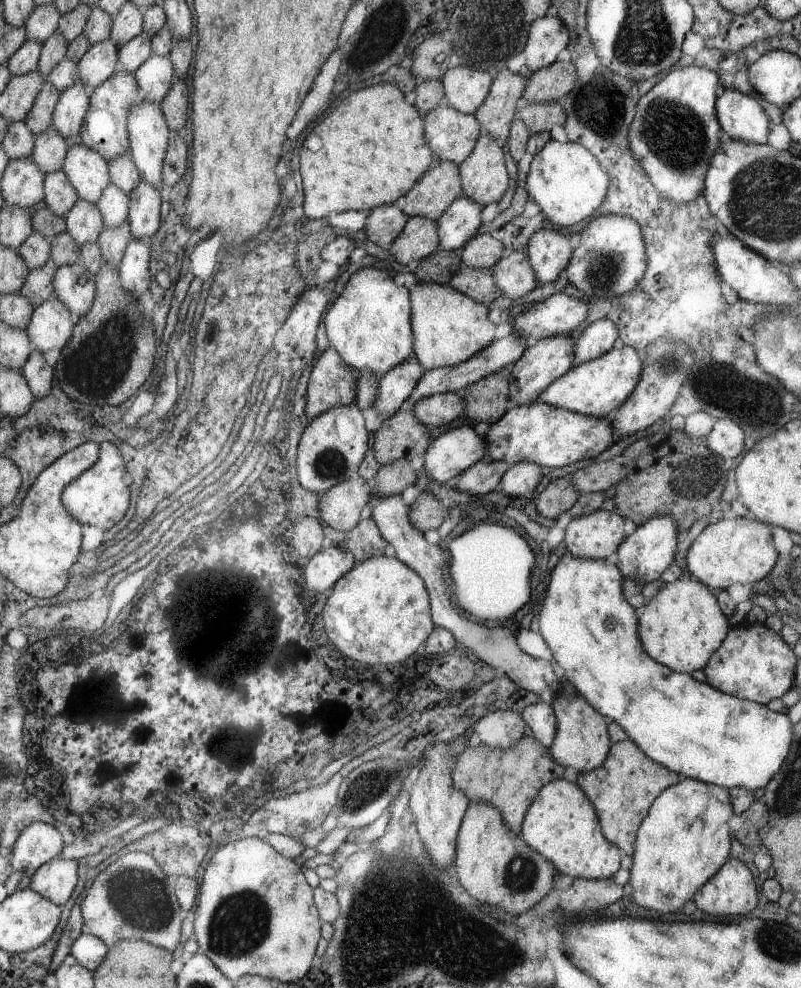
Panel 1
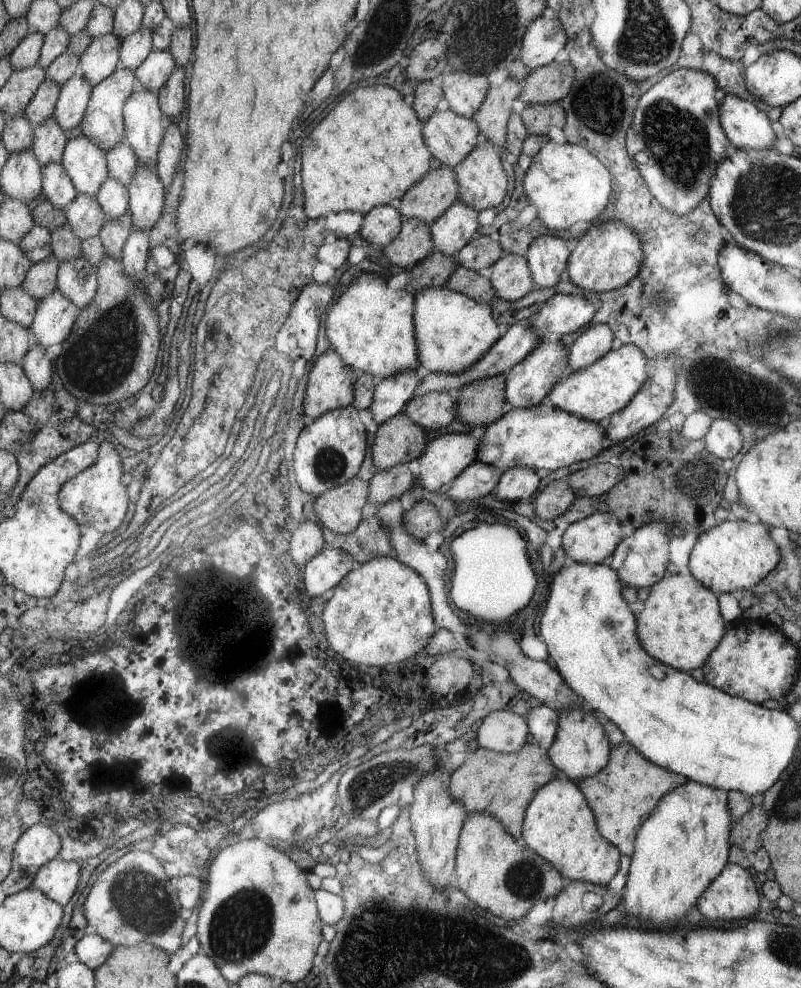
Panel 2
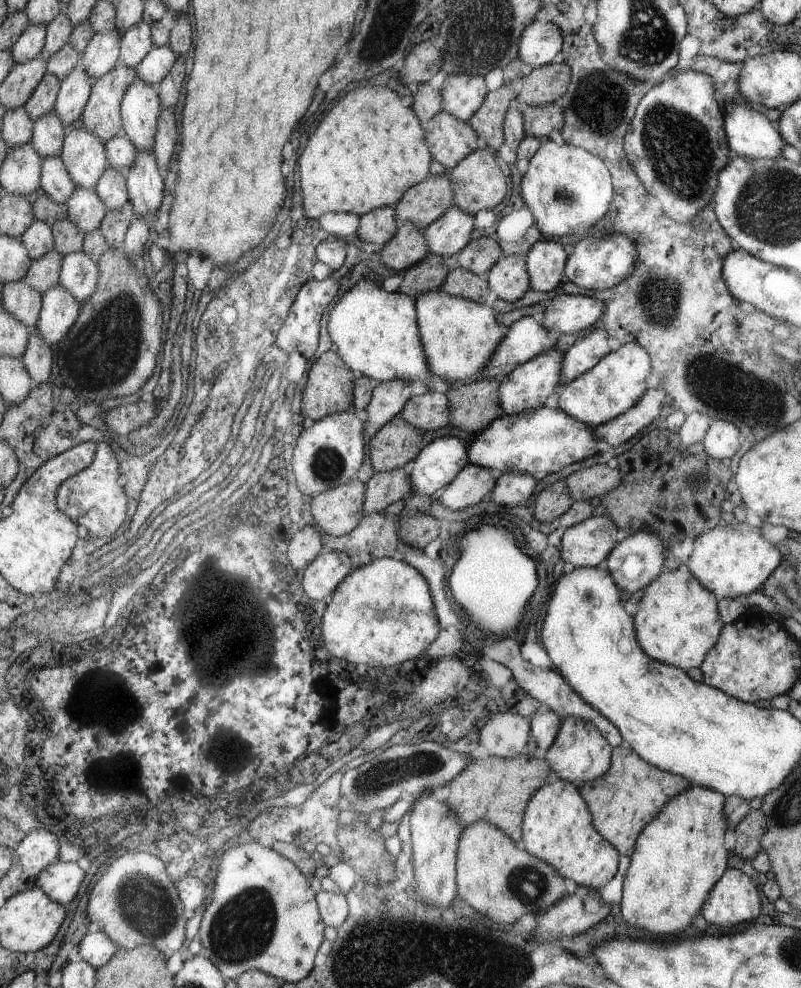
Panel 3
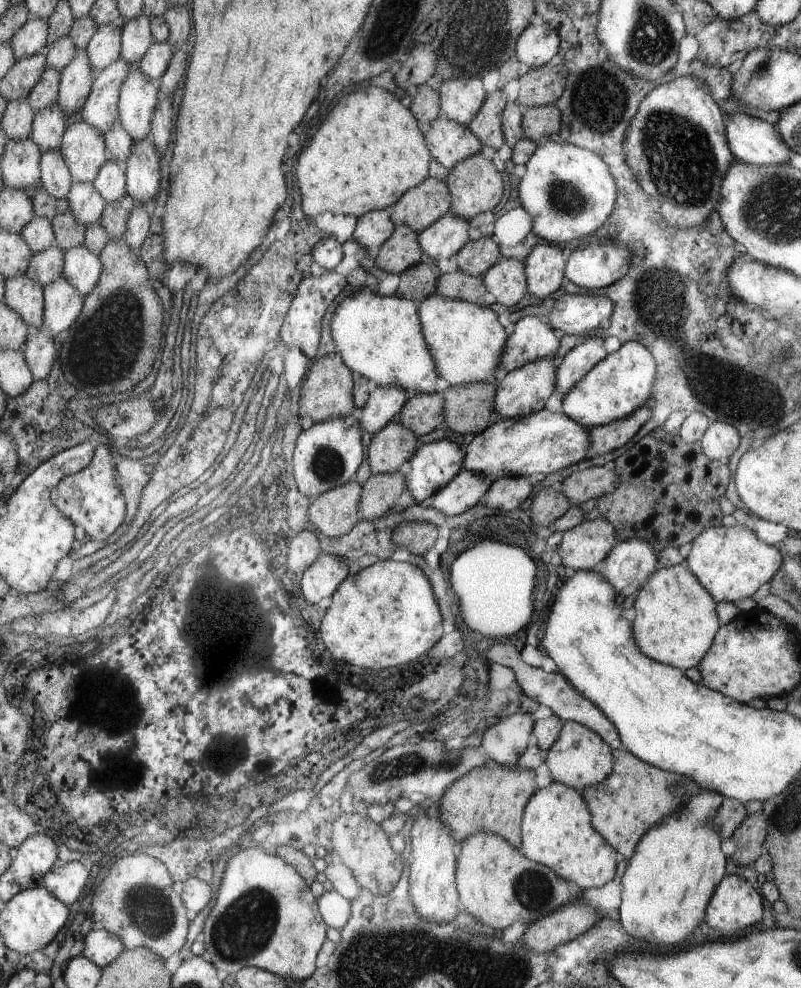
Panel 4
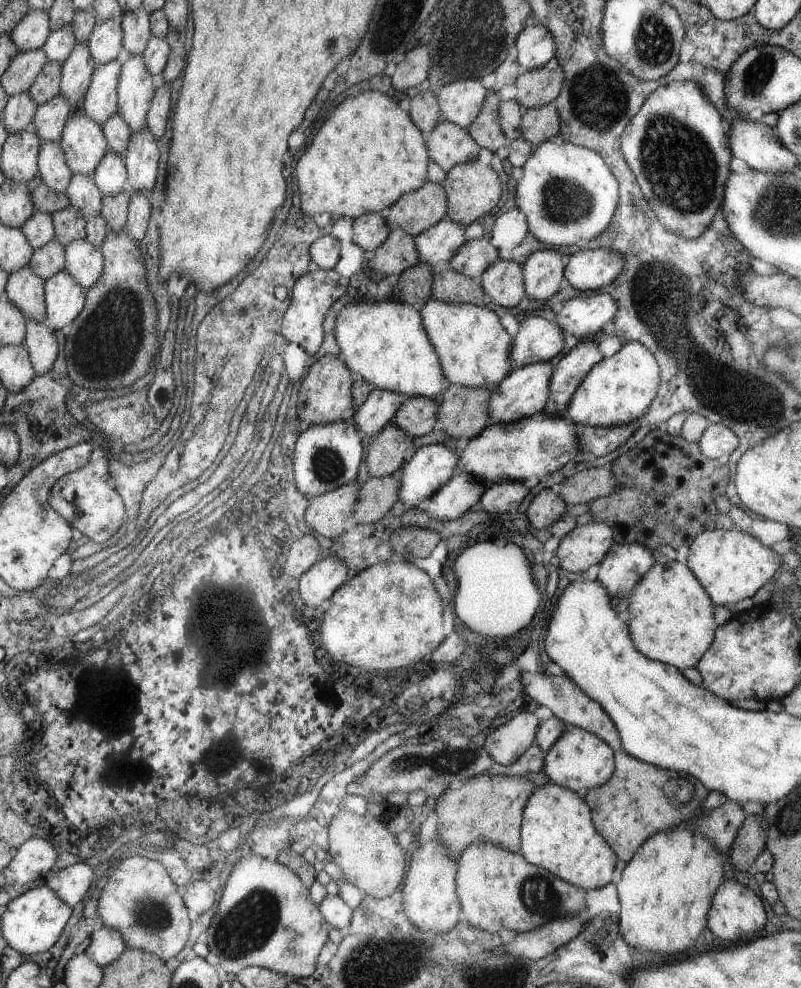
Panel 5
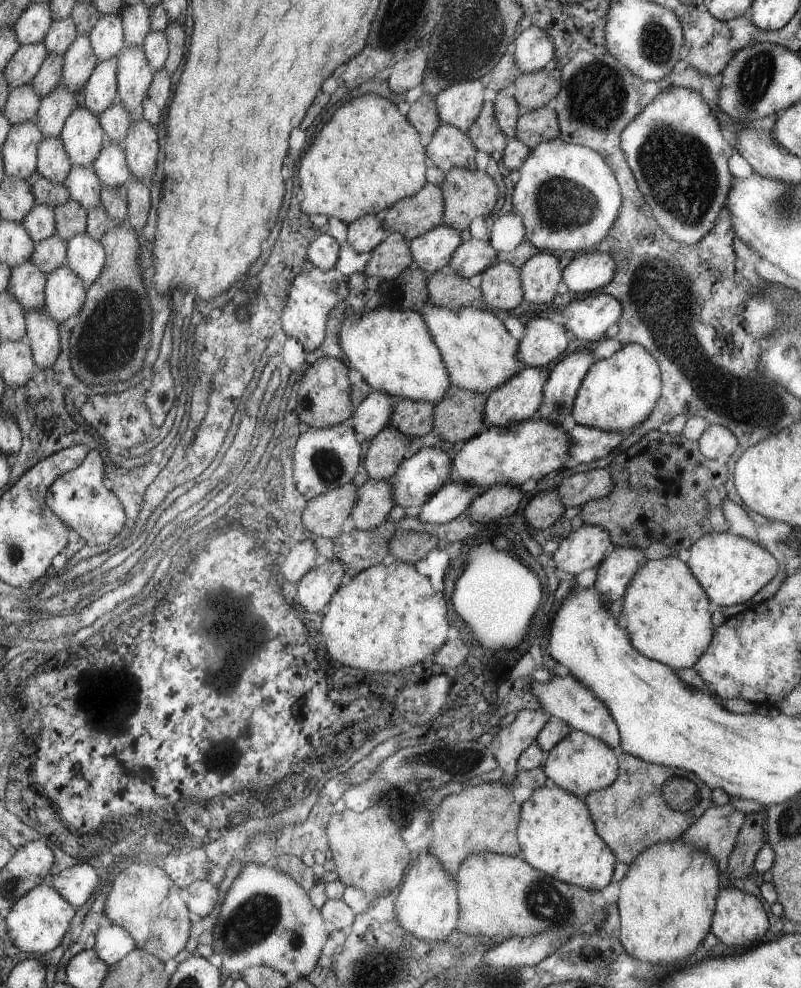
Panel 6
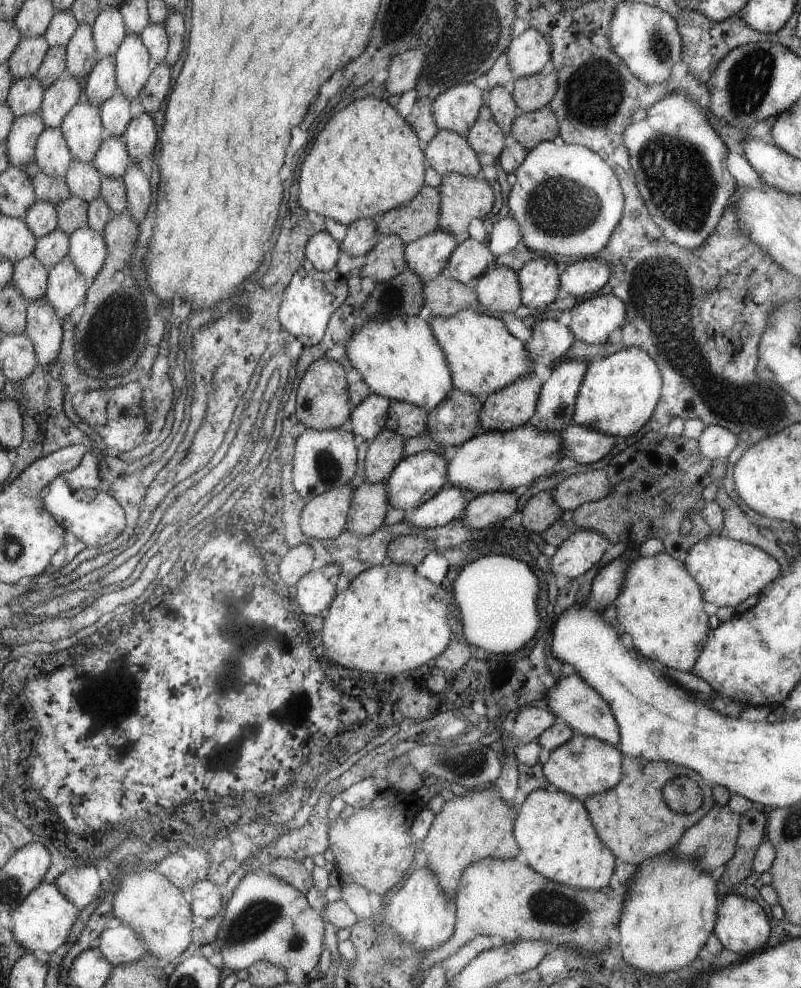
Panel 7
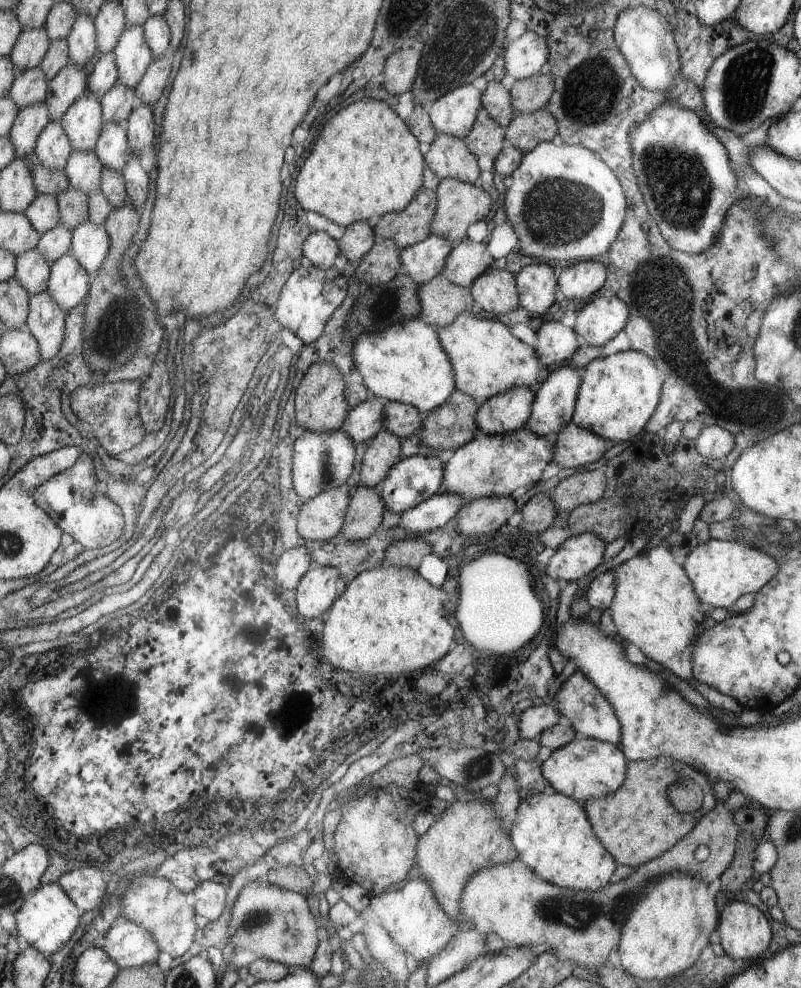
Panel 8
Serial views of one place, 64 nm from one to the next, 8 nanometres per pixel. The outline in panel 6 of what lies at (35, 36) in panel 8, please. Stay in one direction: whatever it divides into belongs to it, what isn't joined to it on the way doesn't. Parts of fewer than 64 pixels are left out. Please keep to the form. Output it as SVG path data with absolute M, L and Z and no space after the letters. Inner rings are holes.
M44 42L20 44L18 54L14 56L13 61L10 62L5 71L10 86L18 88L18 86L30 85L37 77L38 70L48 54L49 50Z

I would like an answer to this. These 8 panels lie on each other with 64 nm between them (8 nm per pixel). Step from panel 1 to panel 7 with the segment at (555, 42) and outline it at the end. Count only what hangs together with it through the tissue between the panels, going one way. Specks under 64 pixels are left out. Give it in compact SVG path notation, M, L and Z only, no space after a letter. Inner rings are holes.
M529 29L513 38L505 54L514 78L526 78L540 73L545 64L550 62L552 48L538 30Z

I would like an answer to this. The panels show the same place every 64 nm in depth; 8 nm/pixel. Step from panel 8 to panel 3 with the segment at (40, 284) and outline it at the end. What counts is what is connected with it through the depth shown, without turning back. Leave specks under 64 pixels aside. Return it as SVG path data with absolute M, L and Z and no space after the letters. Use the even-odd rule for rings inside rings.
M22 281L6 283L2 308L14 315L20 323L34 330L43 305L43 295Z

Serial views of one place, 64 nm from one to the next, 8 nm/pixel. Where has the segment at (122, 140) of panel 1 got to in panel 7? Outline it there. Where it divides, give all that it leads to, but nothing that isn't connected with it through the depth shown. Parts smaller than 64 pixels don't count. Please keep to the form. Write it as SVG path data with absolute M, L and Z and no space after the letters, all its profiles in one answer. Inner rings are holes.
M106 56L92 68L86 84L84 94L89 102L100 107L102 102L117 94L116 59L114 56Z

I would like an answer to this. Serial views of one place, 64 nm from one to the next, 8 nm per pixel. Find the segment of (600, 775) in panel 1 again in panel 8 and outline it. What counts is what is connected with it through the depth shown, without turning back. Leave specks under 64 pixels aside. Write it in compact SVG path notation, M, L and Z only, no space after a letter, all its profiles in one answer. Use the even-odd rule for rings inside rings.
M664 756L654 760L629 762L625 784L617 793L587 801L583 807L598 840L619 866L638 869L661 857L686 837L716 805L713 784L705 775L684 762ZM678 780L694 780L703 789L703 806L696 812L682 813L668 798L668 788Z

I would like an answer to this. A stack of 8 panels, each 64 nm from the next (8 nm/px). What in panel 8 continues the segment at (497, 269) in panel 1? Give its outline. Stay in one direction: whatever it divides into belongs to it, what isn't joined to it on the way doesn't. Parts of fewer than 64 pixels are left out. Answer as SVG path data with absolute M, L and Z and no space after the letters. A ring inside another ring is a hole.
M491 270L482 274L470 288L476 310L484 310L495 316L508 314L520 306L515 276L508 271Z

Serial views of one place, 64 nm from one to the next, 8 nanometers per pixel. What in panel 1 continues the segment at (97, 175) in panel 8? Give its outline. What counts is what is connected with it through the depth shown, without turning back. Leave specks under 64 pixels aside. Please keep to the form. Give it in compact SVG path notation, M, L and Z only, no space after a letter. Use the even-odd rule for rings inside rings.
M82 200L77 201L64 219L66 232L70 233L78 246L96 243L104 228L101 210L96 205Z

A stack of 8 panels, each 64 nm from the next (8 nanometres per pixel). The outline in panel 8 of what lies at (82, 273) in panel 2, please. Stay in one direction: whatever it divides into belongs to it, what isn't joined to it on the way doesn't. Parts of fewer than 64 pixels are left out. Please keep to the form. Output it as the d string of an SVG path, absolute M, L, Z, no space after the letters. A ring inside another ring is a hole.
M92 219L82 222L73 230L71 250L89 275L100 270L110 250L110 234L105 224L97 224Z

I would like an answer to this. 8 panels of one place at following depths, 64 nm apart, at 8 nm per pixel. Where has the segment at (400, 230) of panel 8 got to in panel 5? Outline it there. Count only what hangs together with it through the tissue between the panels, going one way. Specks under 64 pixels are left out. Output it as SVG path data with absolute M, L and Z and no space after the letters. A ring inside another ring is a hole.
M430 181L422 185L420 189L406 193L396 204L381 210L381 213L386 214L386 219L392 229L403 228L416 236L436 225L438 221L444 220L448 216L448 208L448 195L445 193L445 187L441 183Z

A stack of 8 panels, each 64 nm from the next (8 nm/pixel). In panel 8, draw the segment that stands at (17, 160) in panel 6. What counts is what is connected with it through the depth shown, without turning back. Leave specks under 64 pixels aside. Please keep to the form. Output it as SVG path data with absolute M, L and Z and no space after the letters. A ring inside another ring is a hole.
M45 101L36 102L19 110L18 121L11 133L12 142L16 144L16 150L18 150L18 158L26 160L26 156L36 150L37 139L50 122Z

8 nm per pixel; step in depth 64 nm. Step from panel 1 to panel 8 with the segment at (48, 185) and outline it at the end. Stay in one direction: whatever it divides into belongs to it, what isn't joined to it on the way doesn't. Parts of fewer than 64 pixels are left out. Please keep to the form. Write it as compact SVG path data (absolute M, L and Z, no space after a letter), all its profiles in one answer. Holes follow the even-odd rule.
M50 122L37 139L36 158L52 170L65 170L72 156L72 144L60 122Z

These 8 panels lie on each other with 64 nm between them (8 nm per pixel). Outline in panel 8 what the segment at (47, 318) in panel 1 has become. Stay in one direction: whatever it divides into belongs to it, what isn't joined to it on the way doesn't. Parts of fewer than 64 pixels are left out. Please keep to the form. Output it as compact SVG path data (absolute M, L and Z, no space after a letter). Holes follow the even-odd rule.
M72 250L53 263L47 292L62 310L77 308L88 297L90 286L92 281L89 272L78 262Z

